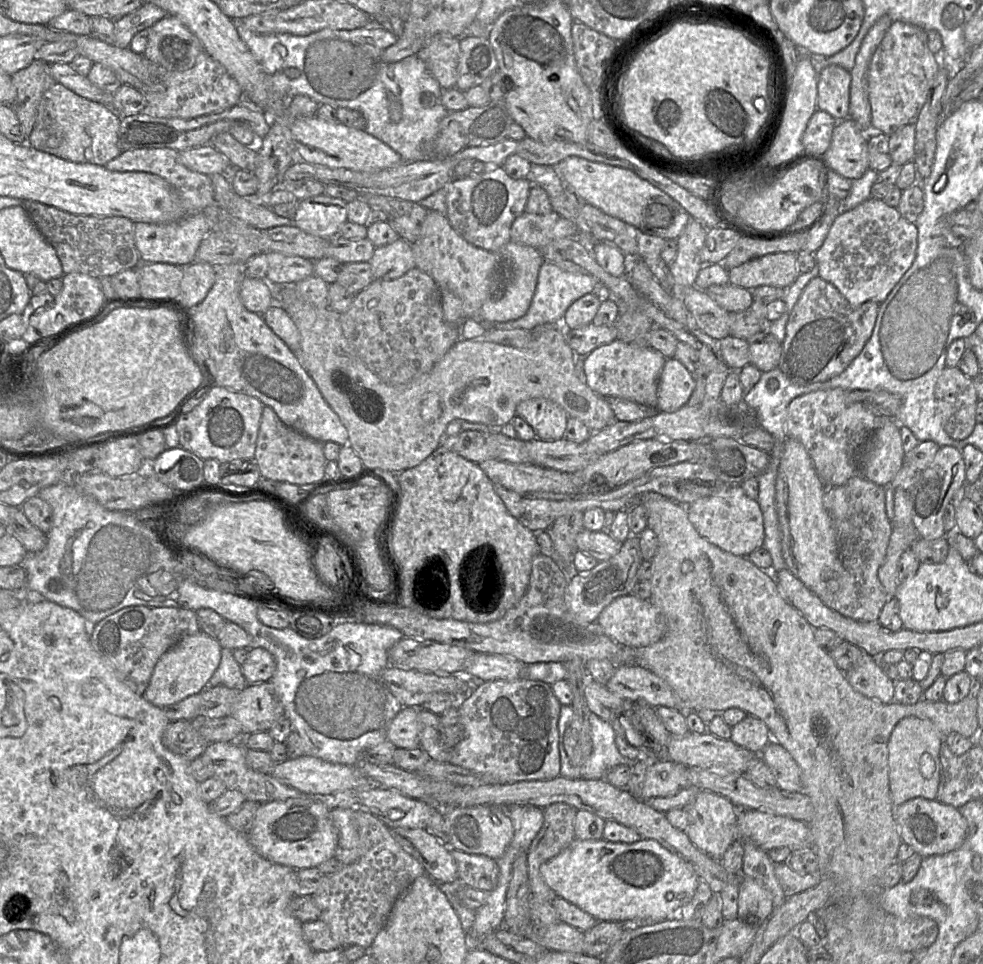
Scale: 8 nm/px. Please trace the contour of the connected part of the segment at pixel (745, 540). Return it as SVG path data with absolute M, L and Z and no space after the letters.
M724 484L709 496L686 506L688 517L697 532L710 543L737 556L747 557L763 546L763 515L755 499L749 498L741 485Z

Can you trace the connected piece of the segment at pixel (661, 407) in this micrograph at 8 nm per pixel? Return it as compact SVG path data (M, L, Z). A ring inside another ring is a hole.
M677 359L666 360L658 382L656 411L675 412L686 405L696 387L696 380Z

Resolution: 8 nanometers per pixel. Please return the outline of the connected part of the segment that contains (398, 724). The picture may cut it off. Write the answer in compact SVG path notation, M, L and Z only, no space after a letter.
M402 708L389 725L387 740L401 749L419 747L418 708Z

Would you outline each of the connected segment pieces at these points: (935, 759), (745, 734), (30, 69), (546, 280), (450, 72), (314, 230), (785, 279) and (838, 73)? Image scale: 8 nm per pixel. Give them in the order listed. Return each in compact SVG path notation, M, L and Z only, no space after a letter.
M905 717L898 722L888 742L889 783L894 807L918 797L928 800L937 798L943 742L943 735L928 719Z
M747 715L742 721L731 727L730 740L738 746L760 755L772 737L768 727L761 719Z
M34 60L27 67L11 75L16 98L10 106L16 113L26 139L32 132L38 104L43 94L56 83L50 73L49 65L42 60Z
M544 261L539 269L537 286L527 313L516 320L490 323L487 325L487 329L524 329L531 332L543 324L561 323L565 312L573 302L586 294L596 291L597 283L592 277L568 272L551 262Z
M450 34L434 35L417 56L425 62L443 89L455 88L460 59L460 37Z
M320 194L298 202L293 222L308 234L330 239L338 235L347 221L347 212L344 200Z
M772 253L728 270L729 283L748 290L758 286L787 289L799 275L797 253Z
M829 65L818 75L817 109L827 112L836 120L849 117L850 71Z

